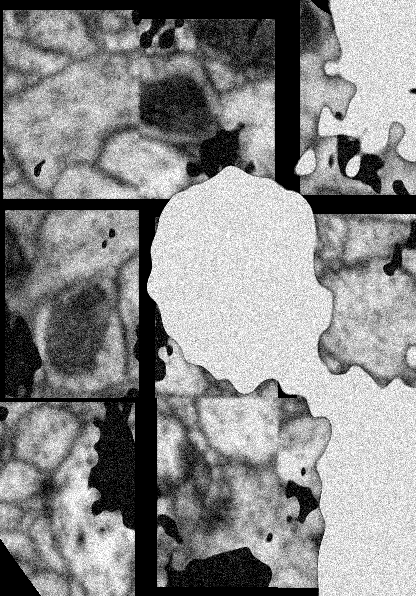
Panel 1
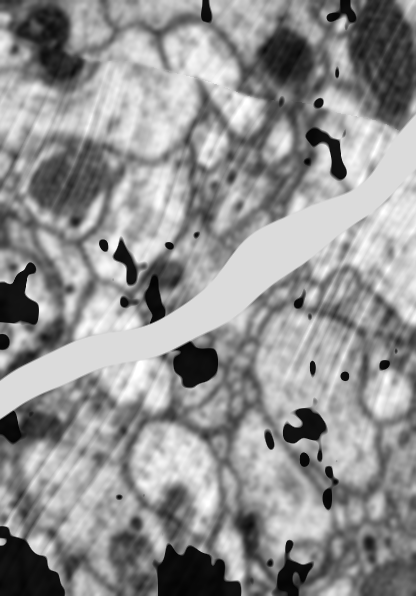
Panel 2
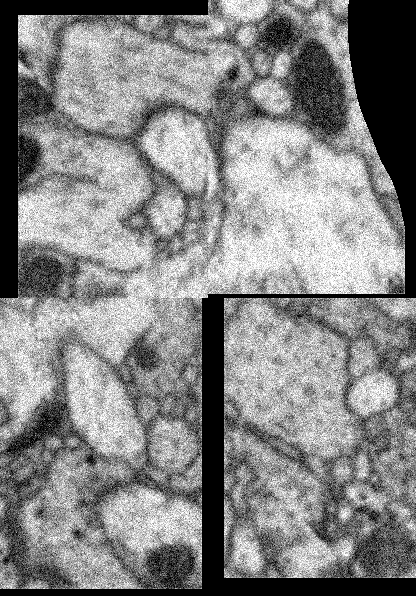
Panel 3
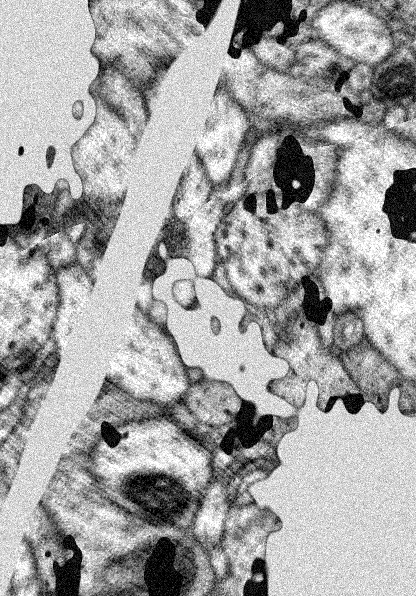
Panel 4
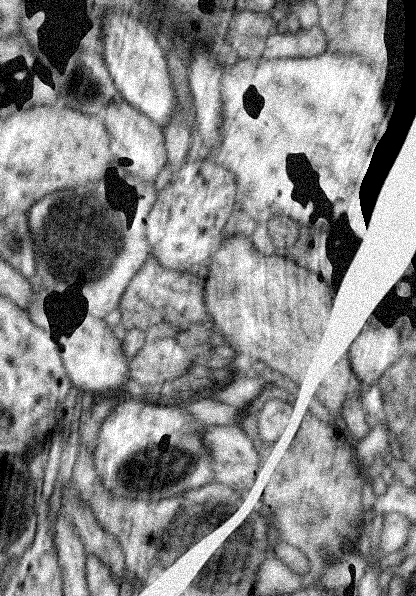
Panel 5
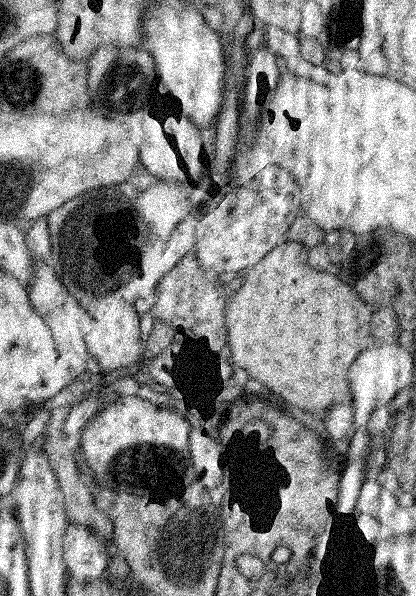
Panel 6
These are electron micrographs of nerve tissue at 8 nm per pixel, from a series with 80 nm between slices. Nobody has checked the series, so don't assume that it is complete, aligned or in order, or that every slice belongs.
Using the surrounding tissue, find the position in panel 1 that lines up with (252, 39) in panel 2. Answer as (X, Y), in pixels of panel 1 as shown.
(134, 103)

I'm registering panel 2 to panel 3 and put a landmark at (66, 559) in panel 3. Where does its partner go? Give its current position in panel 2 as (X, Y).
(77, 503)

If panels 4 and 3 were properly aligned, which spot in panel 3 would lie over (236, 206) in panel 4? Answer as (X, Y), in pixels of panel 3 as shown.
(178, 233)

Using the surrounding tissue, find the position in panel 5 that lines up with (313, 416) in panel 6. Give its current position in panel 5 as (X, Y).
(326, 398)

